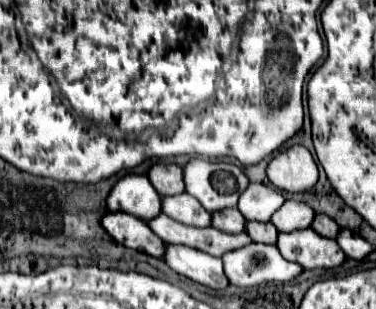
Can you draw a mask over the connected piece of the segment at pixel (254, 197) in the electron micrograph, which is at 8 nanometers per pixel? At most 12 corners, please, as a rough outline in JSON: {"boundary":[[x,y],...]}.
{"boundary":[[250,183],[238,209],[248,221],[270,221],[282,193]]}

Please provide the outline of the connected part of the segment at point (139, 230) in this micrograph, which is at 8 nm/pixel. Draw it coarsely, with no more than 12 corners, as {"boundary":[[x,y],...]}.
{"boundary":[[106,213],[102,225],[120,245],[158,259],[166,243],[128,213]]}

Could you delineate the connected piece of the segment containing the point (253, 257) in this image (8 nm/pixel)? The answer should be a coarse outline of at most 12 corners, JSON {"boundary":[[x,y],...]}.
{"boundary":[[274,245],[222,257],[232,285],[288,283],[304,269]]}

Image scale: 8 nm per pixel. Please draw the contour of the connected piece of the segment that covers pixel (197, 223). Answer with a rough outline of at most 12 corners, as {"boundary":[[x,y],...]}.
{"boundary":[[188,193],[162,199],[162,211],[190,227],[212,215]]}

